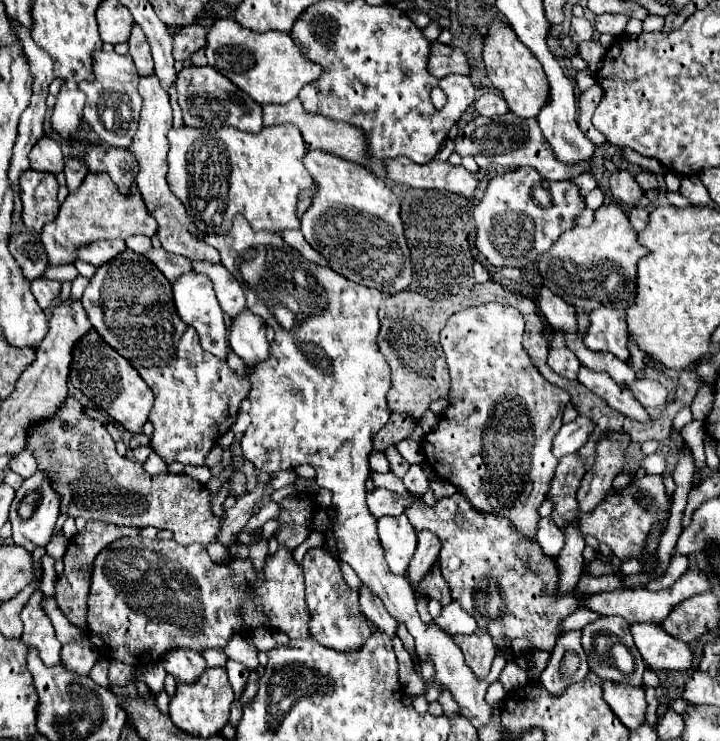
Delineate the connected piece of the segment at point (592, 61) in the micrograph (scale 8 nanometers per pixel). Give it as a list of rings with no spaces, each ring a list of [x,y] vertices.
[[[593,38],[591,42],[579,42],[577,48],[579,48],[579,54],[583,56],[583,60],[589,62],[589,70],[597,72],[601,68],[601,60],[605,54],[605,48],[601,46],[601,42]]]

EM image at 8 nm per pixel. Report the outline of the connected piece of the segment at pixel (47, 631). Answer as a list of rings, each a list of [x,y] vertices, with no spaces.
[[[35,592],[27,602],[27,606],[23,608],[21,620],[25,624],[25,630],[21,634],[21,640],[25,646],[35,648],[39,652],[39,658],[47,666],[57,666],[61,642],[55,636],[51,620],[41,608],[41,600],[43,600],[43,592]]]

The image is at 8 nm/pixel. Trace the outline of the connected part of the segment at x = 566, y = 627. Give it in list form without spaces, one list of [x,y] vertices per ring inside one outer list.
[[[579,608],[560,622],[559,630],[561,630],[561,633],[571,630],[581,630],[587,624],[594,622],[599,617],[600,615],[596,612],[587,610],[586,608]]]

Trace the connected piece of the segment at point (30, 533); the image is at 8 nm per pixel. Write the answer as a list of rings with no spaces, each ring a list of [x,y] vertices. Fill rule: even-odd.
[[[35,472],[17,490],[15,502],[11,504],[9,510],[9,522],[13,524],[13,542],[17,546],[23,546],[27,552],[33,552],[39,546],[47,546],[57,516],[59,516],[59,494],[51,488],[47,476]],[[27,494],[37,494],[39,498],[35,502],[33,516],[29,520],[21,520],[17,514],[17,506]]]

